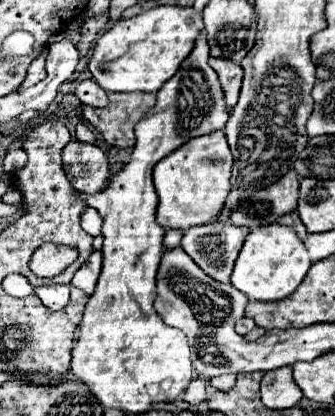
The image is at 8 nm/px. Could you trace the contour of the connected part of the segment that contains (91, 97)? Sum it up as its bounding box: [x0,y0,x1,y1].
[75,82,107,108]

